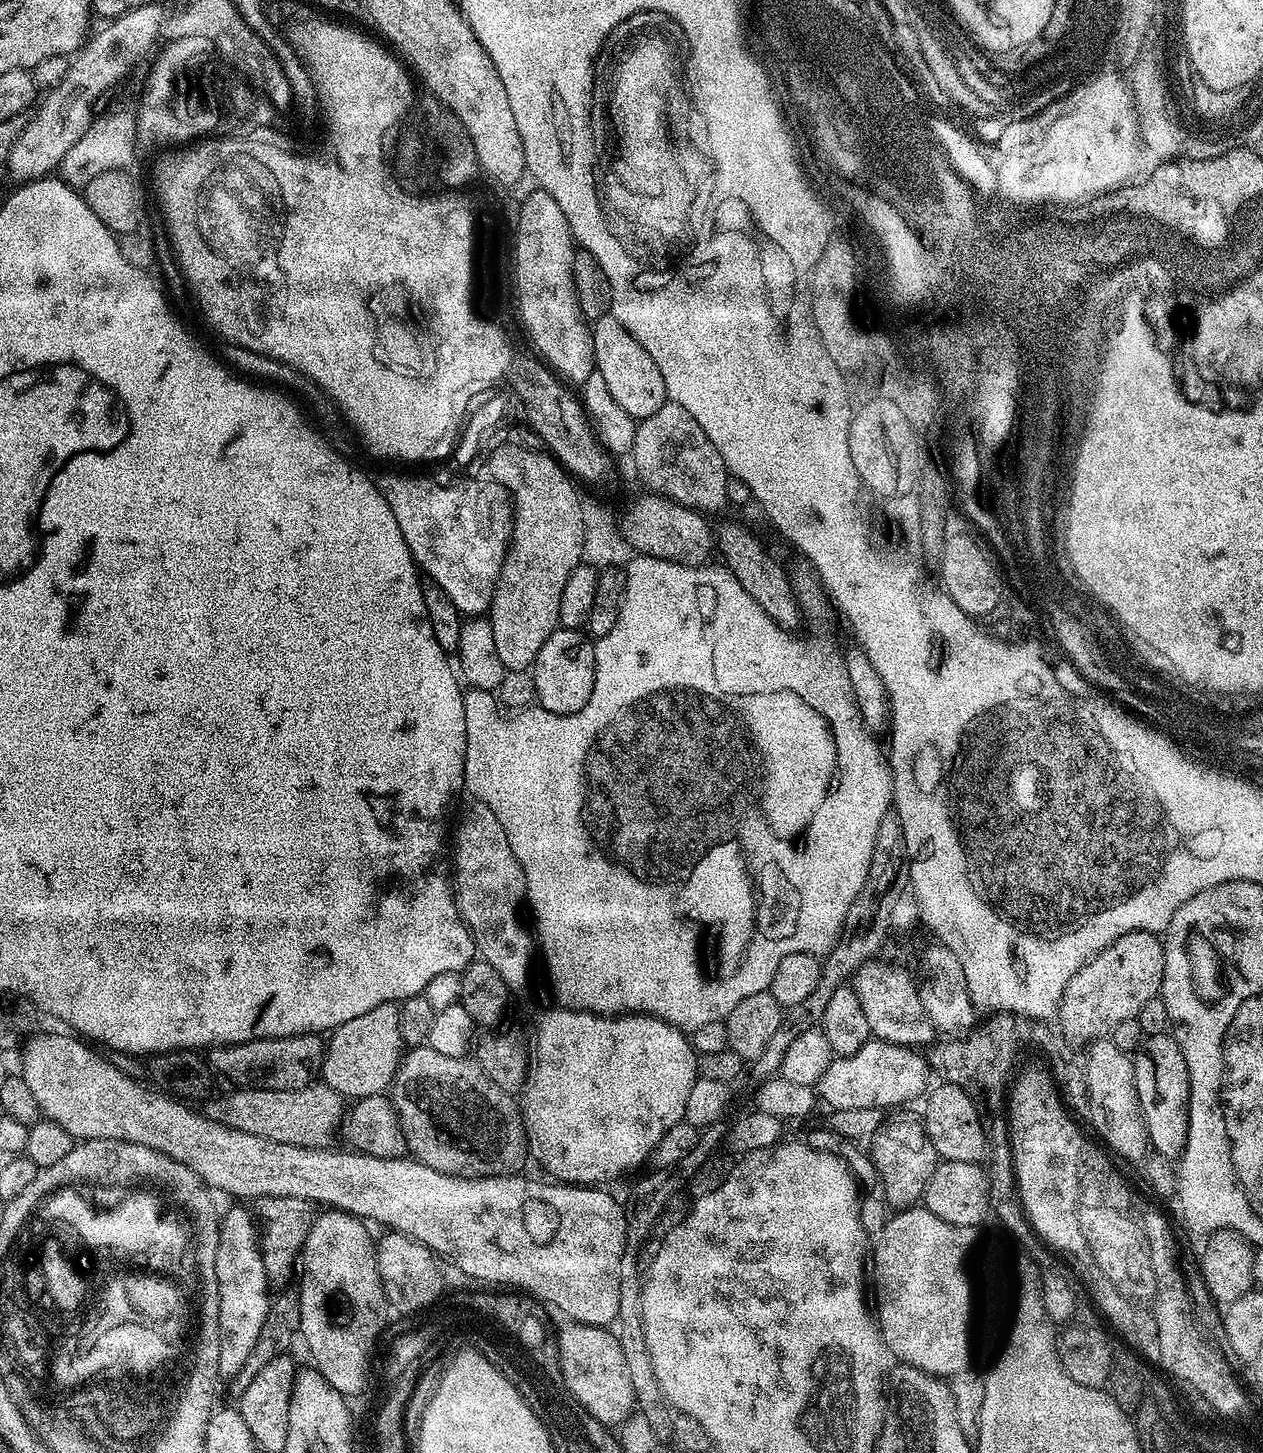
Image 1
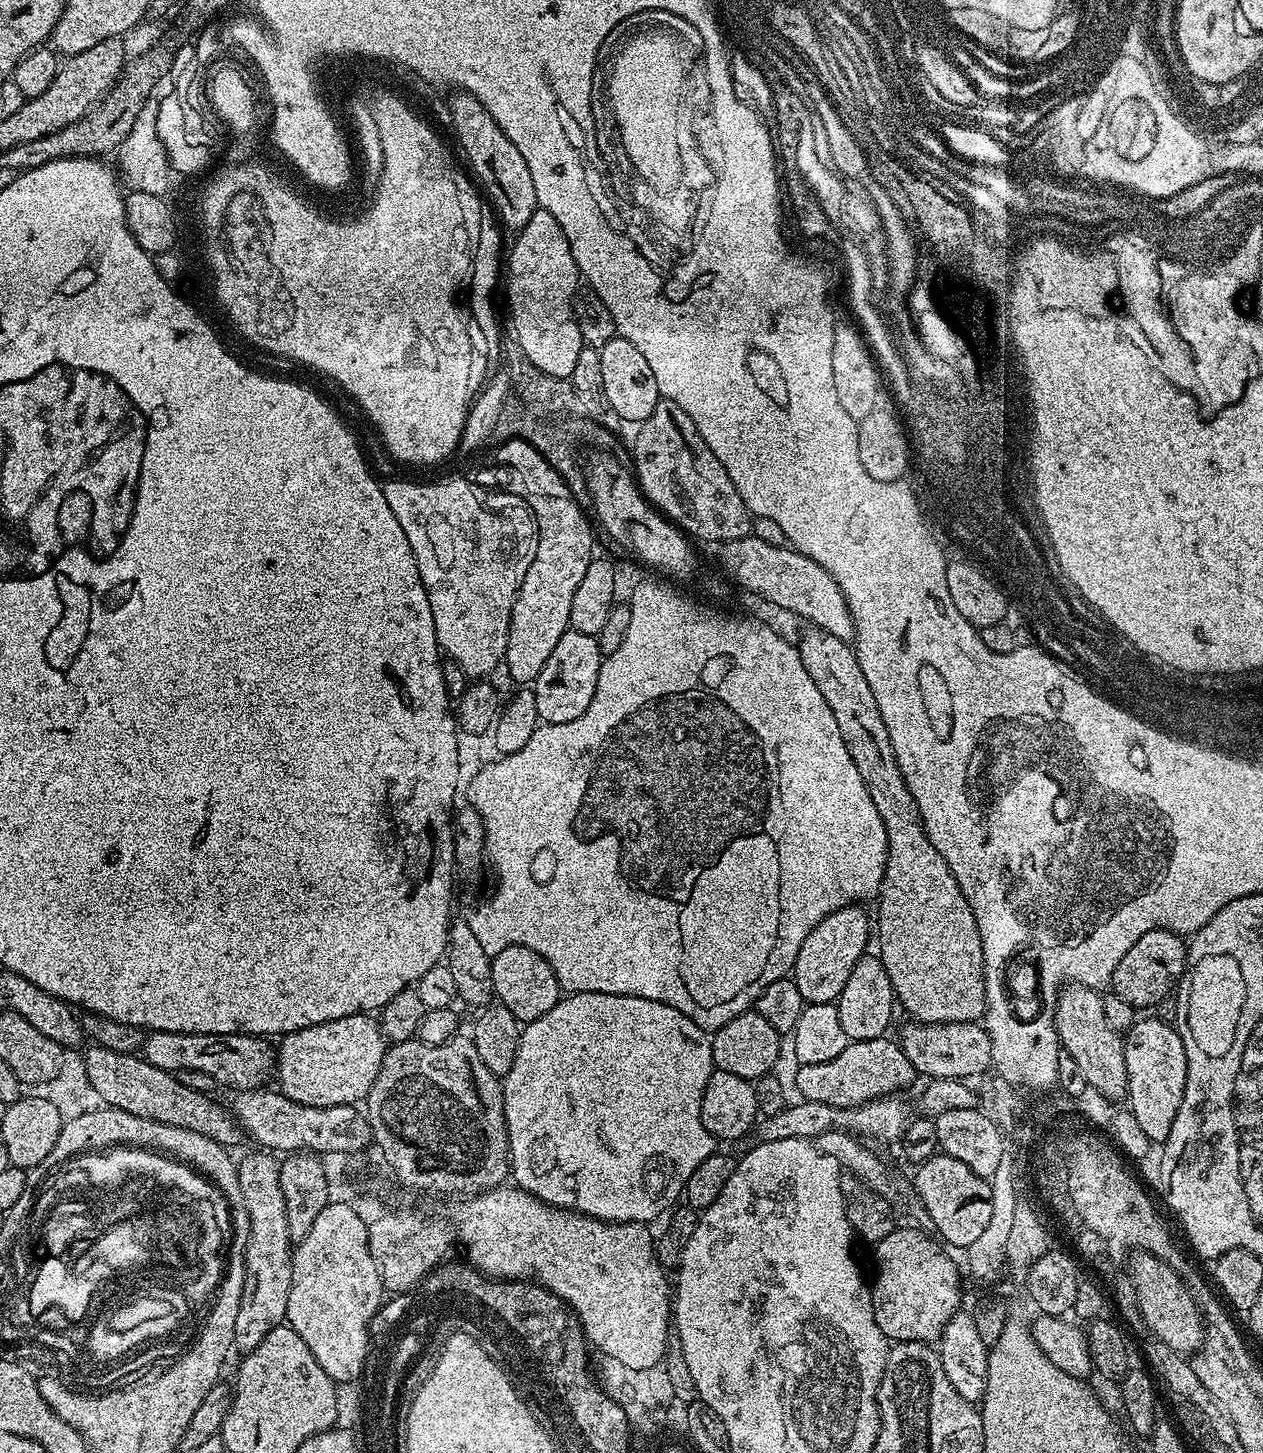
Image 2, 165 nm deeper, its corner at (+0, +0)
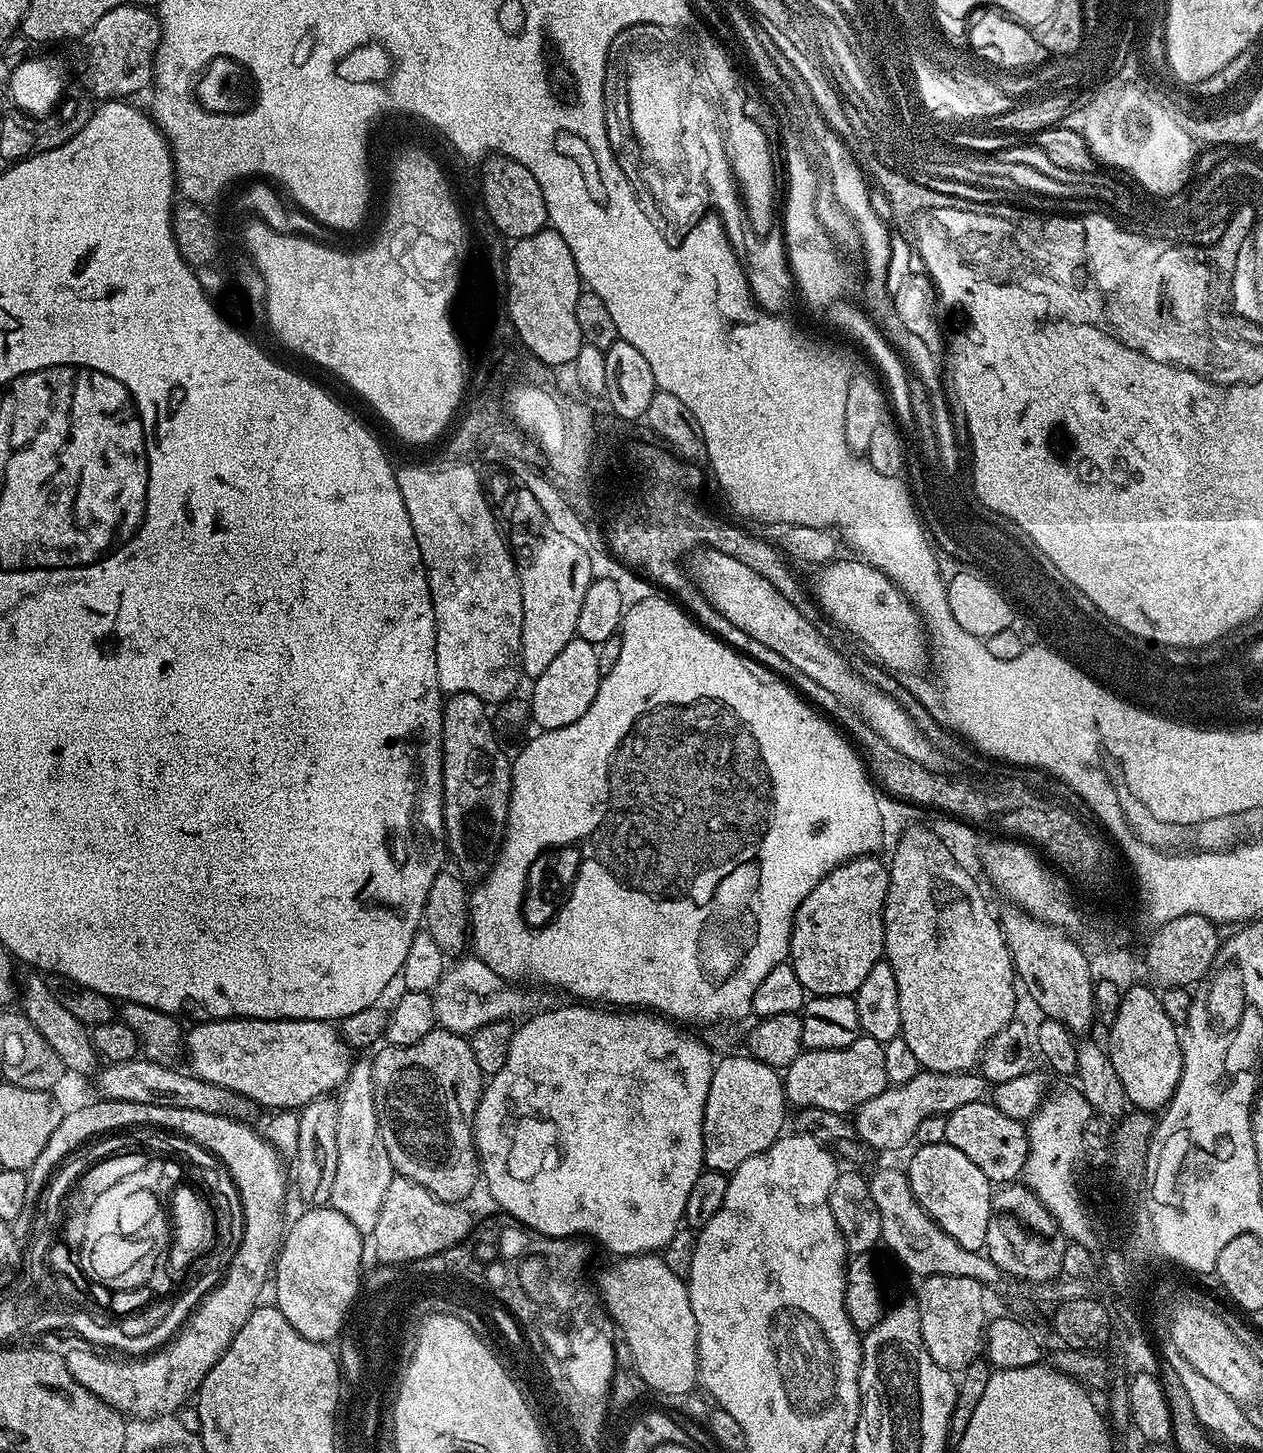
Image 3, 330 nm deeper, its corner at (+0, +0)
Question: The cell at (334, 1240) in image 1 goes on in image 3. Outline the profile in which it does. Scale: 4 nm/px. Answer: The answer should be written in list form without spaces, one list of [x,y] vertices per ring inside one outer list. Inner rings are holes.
[[[312,1206],[309,1212],[304,1212],[296,1221],[287,1225],[284,1242],[280,1245],[280,1255],[274,1265],[274,1284],[276,1280],[275,1307],[286,1314],[286,1322],[298,1330],[304,1338],[310,1338],[319,1344],[327,1344],[338,1337],[338,1326],[349,1319],[348,1311],[352,1303],[357,1303],[362,1292],[362,1276],[360,1278],[360,1263],[364,1260],[366,1240],[355,1228],[354,1222],[331,1206]]]

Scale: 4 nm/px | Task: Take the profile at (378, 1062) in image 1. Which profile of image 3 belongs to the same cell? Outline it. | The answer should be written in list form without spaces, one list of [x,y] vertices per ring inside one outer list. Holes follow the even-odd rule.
[[[205,1020],[186,1032],[187,1067],[191,1075],[237,1092],[253,1105],[268,1110],[299,1110],[315,1096],[337,1091],[348,1076],[354,1061],[353,1049],[340,1037],[339,1027],[327,1020]]]

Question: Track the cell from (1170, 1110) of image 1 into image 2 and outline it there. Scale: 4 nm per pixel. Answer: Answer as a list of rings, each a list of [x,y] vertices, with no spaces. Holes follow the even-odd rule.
[[[1140,1018],[1123,1037],[1123,1042],[1128,1075],[1127,1107],[1151,1142],[1163,1142],[1168,1139],[1170,1126],[1174,1126],[1174,1118],[1178,1118],[1178,1106],[1182,1106],[1182,1094],[1186,1090],[1188,1063],[1182,1038],[1171,1023]]]

